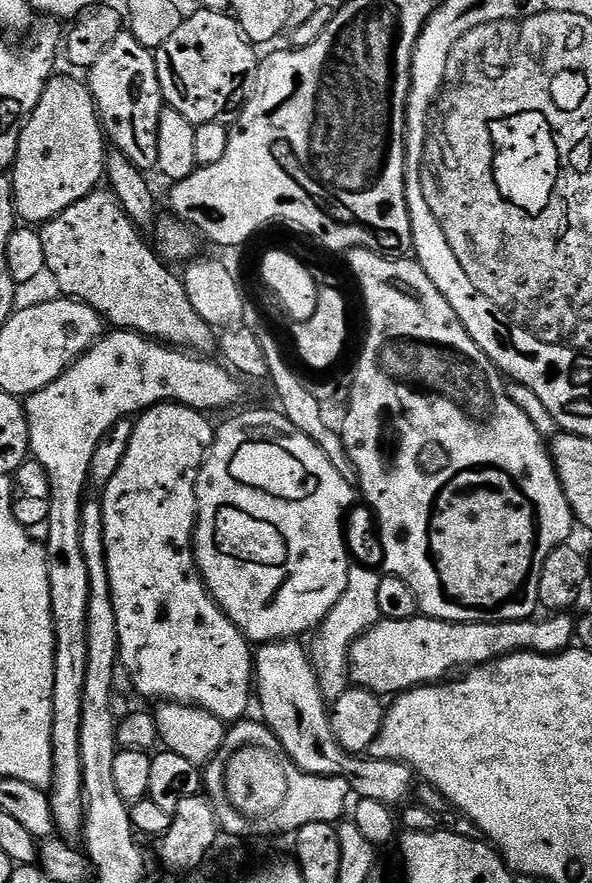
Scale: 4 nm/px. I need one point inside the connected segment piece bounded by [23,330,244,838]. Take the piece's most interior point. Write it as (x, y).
(123, 374)

